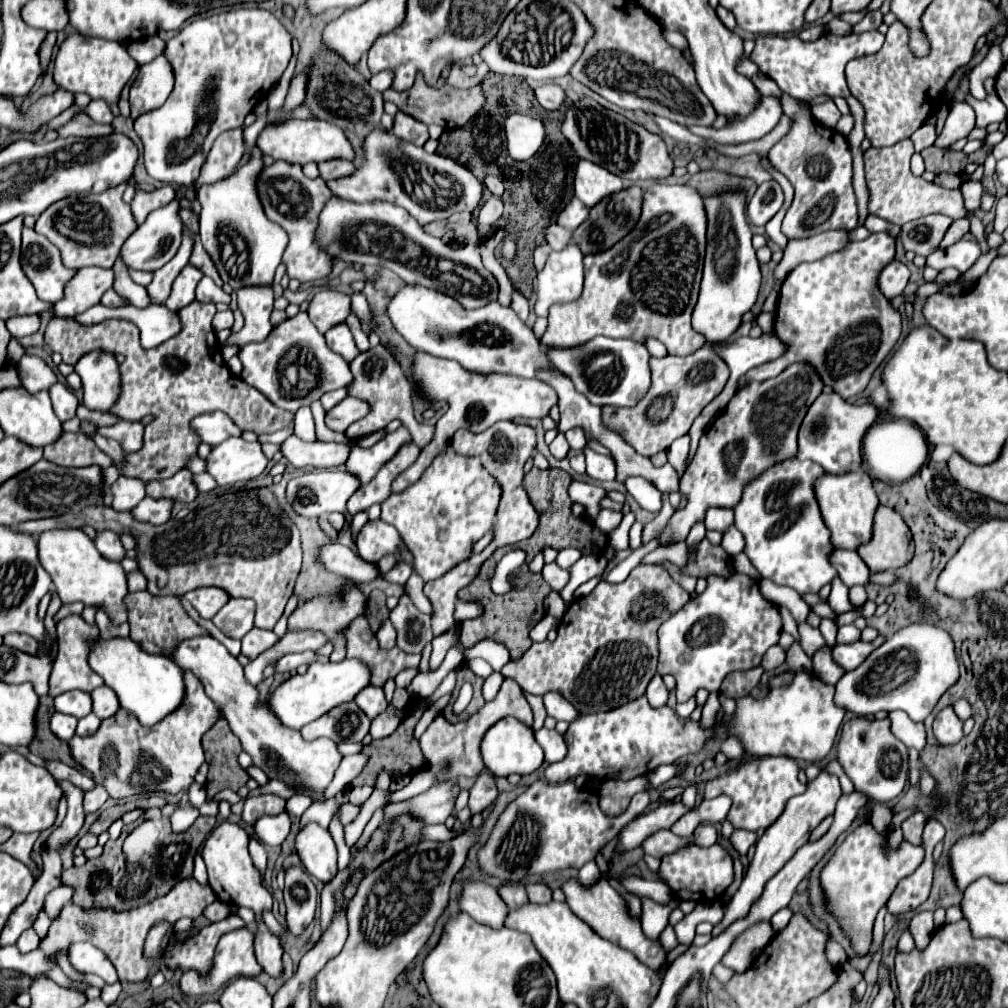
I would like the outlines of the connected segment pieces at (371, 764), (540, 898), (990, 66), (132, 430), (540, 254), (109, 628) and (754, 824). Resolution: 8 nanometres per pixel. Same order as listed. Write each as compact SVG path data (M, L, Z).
M416 706L414 712L400 722L394 734L382 740L374 740L372 744L362 748L362 754L368 756L368 762L350 786L364 786L364 784L374 786L378 770L386 770L386 772L402 770L412 776L418 770L426 768L418 740L412 736L414 726L420 720L422 712L424 712L424 706Z
M526 884L526 892L528 892L528 900L530 900L530 902L546 904L546 902L552 900L550 888L548 888L546 884Z
M992 44L990 50L988 50L988 54L984 56L984 60L970 74L970 94L974 98L984 98L986 96L986 90L984 90L982 82L988 76L996 76L1000 72L1002 64L1004 64L1004 60L1002 60L1002 48L1000 48L1000 44Z
M120 420L116 426L100 428L100 434L116 440L122 446L122 450L128 454L132 454L132 450L140 450L140 446L144 444L144 440L142 440L144 424L140 424L140 422Z
M543 244L535 248L533 252L533 260L534 260L534 267L536 271L542 270L546 260L548 258L548 254L552 252L552 249L547 245Z
M98 610L96 612L96 626L98 626L98 630L100 630L100 636L102 638L112 638L112 636L128 636L128 624L124 622L124 624L120 624L120 626L116 626L110 618L108 618L108 614L104 614L104 610Z
M766 756L762 760L748 760L740 764L738 768L732 768L712 780L706 782L704 788L704 798L716 798L720 794L726 794L734 800L732 810L728 814L728 820L734 824L734 828L744 828L744 830L760 830L768 828L776 818L782 814L786 802L792 796L798 796L806 790L804 784L798 782L798 764L788 758L788 756Z

